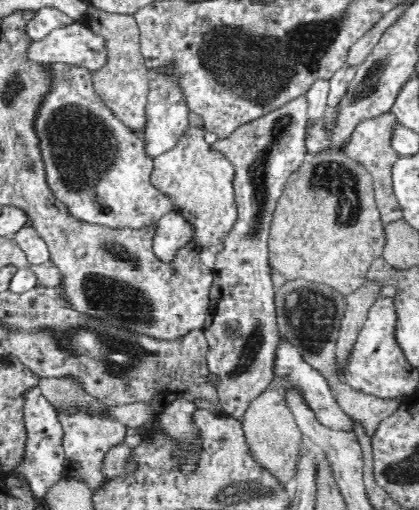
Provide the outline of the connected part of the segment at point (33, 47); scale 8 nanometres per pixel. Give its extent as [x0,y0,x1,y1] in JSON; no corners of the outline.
[26,21,104,72]

